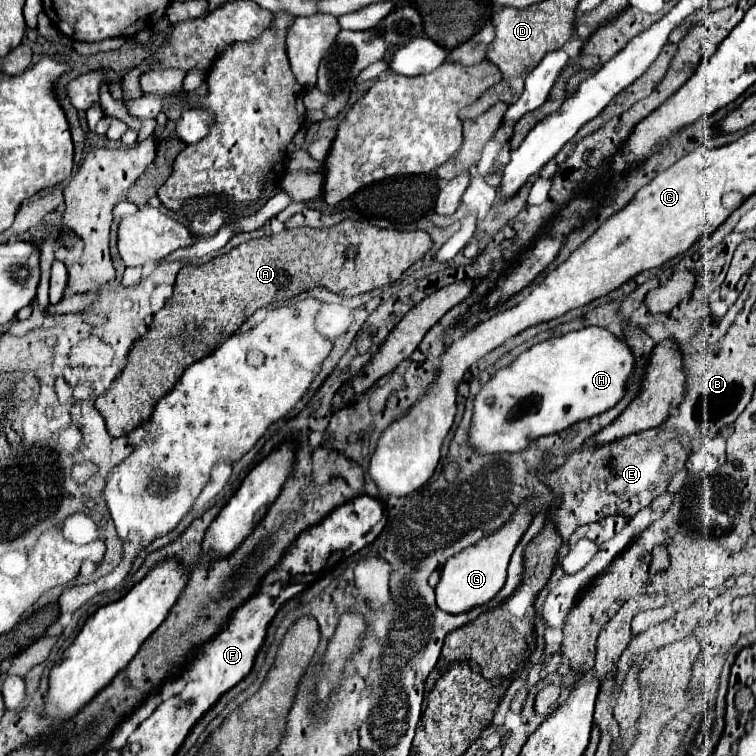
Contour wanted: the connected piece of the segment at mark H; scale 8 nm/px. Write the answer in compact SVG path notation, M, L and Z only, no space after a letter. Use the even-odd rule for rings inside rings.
M588 326L534 344L530 350L520 354L510 366L498 370L478 392L474 400L470 444L484 454L518 452L524 450L534 438L540 438L544 434L556 434L580 420L598 416L624 398L628 380L634 372L634 364L636 358L628 344L600 326Z

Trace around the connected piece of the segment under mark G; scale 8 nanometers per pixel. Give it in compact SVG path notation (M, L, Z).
M524 504L516 510L516 514L508 522L508 526L502 526L502 530L496 530L494 534L482 538L482 542L476 542L474 546L452 556L444 564L442 578L436 586L436 604L444 612L460 614L460 612L466 612L474 606L480 606L480 604L486 604L488 600L492 600L506 582L506 568L510 562L510 556L512 556L516 544L520 542L522 534L526 532L530 518L532 518L532 510Z

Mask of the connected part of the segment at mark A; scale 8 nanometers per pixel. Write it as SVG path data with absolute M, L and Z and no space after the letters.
M344 220L338 226L322 228L322 230L306 228L306 226L292 230L286 228L280 234L244 242L238 248L230 250L228 254L218 256L202 266L184 266L178 272L172 298L164 304L162 310L154 314L154 320L144 340L138 340L130 350L126 368L112 382L110 390L96 398L96 408L106 420L108 434L114 438L126 436L134 428L150 420L158 400L164 398L174 388L174 384L180 380L184 370L190 364L206 358L212 352L212 348L220 346L226 340L226 332L228 336L232 336L240 328L240 324L252 314L252 304L256 312L262 306L290 300L314 286L328 288L346 298L358 296L368 290L396 282L404 274L404 270L408 270L416 260L420 260L430 248L432 248L432 240L422 230L402 232L394 228L378 228L360 220Z

